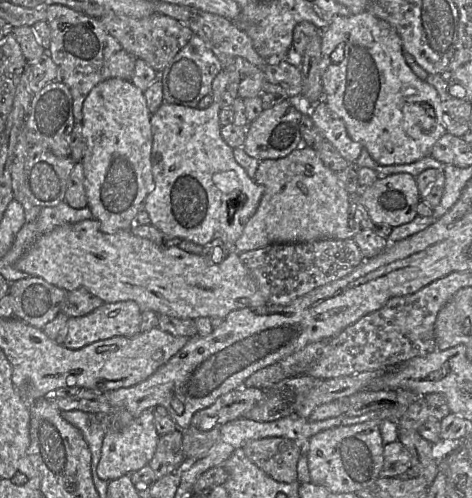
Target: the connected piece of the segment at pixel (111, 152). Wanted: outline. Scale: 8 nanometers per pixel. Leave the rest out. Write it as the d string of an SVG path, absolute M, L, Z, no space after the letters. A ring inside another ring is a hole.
M110 78L97 84L87 95L82 106L82 132L85 151L81 160L84 170L84 187L93 218L100 223L100 230L112 234L130 230L146 196L154 188L151 151L151 115L144 92L130 80Z

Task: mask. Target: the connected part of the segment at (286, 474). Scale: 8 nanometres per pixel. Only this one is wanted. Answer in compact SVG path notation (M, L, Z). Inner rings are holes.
M282 437L251 440L242 447L246 457L264 473L277 482L297 481L297 463L300 447Z

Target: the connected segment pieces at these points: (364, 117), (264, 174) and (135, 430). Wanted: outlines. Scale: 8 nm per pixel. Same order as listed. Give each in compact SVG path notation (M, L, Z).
M368 10L349 16L336 16L327 28L320 31L320 76L323 86L323 101L327 104L332 113L344 122L349 137L366 148L371 158L382 166L411 164L424 157L430 156L435 143L447 133L443 123L442 104L437 90L426 81L417 77L407 64L403 53L402 42L397 32L386 21L376 17Z
M301 145L284 158L260 161L253 180L264 187L264 193L256 212L246 223L242 235L233 247L233 251L237 253L256 250L271 244L347 240L362 231L352 213L353 196L343 188L336 173L324 165L311 147Z
M153 410L143 411L139 417L123 428L107 429L103 438L101 458L97 466L99 479L110 482L149 466L159 437L155 429Z

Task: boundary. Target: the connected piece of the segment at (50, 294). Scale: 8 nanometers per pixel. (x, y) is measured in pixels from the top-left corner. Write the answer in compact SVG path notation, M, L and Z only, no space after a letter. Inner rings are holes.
M29 276L10 283L15 317L39 329L52 321L61 311L67 291L41 277Z

